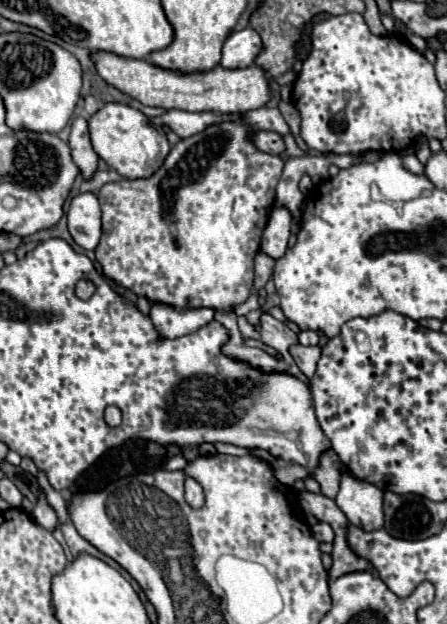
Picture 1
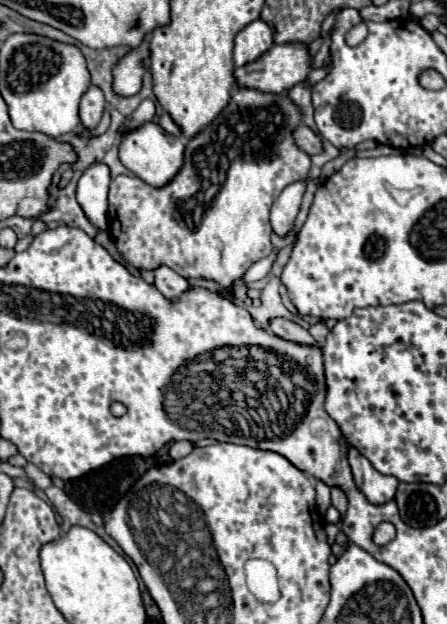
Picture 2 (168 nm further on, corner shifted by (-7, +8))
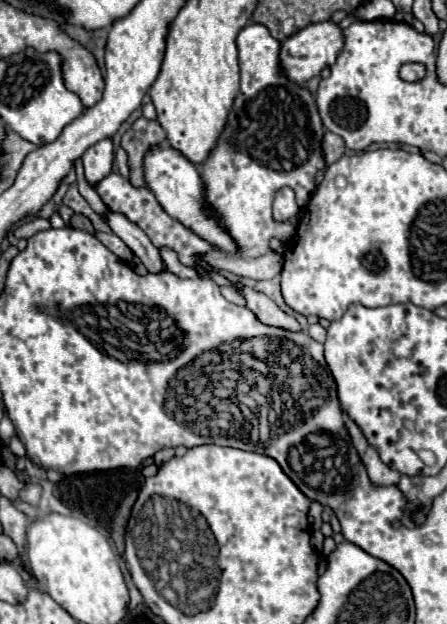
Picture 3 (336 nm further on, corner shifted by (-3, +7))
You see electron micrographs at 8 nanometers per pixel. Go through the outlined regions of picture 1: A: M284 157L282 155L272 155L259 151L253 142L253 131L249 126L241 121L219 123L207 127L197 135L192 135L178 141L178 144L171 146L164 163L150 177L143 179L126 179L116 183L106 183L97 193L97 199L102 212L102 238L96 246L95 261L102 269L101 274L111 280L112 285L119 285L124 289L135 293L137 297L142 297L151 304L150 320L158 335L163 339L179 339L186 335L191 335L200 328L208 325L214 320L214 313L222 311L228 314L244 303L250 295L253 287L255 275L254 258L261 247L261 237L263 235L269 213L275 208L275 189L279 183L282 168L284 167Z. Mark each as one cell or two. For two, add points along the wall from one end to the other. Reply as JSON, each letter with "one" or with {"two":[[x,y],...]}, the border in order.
{"A":{"two":[[151,305],[162,303],[176,310],[188,307],[194,309],[208,307],[215,311]]}}

